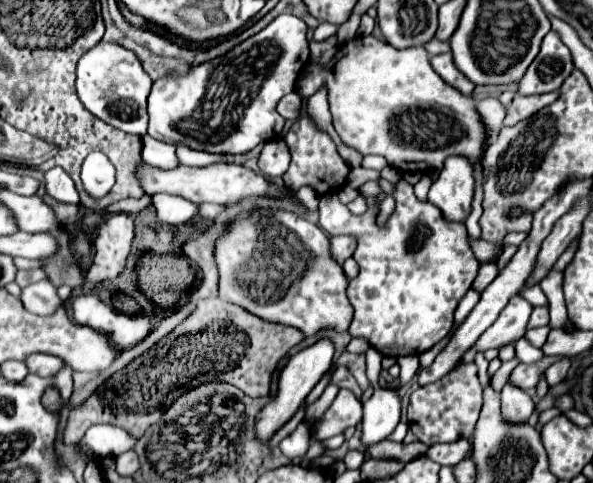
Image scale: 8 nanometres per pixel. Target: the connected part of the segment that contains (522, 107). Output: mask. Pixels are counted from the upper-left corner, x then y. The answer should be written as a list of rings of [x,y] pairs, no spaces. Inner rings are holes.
[[[558,91],[552,93],[544,93],[544,95],[530,95],[530,97],[522,97],[516,95],[514,101],[508,105],[508,113],[504,119],[504,125],[516,125],[522,119],[528,119],[530,115],[538,113],[540,109],[548,107],[550,103],[554,103],[560,97]]]

